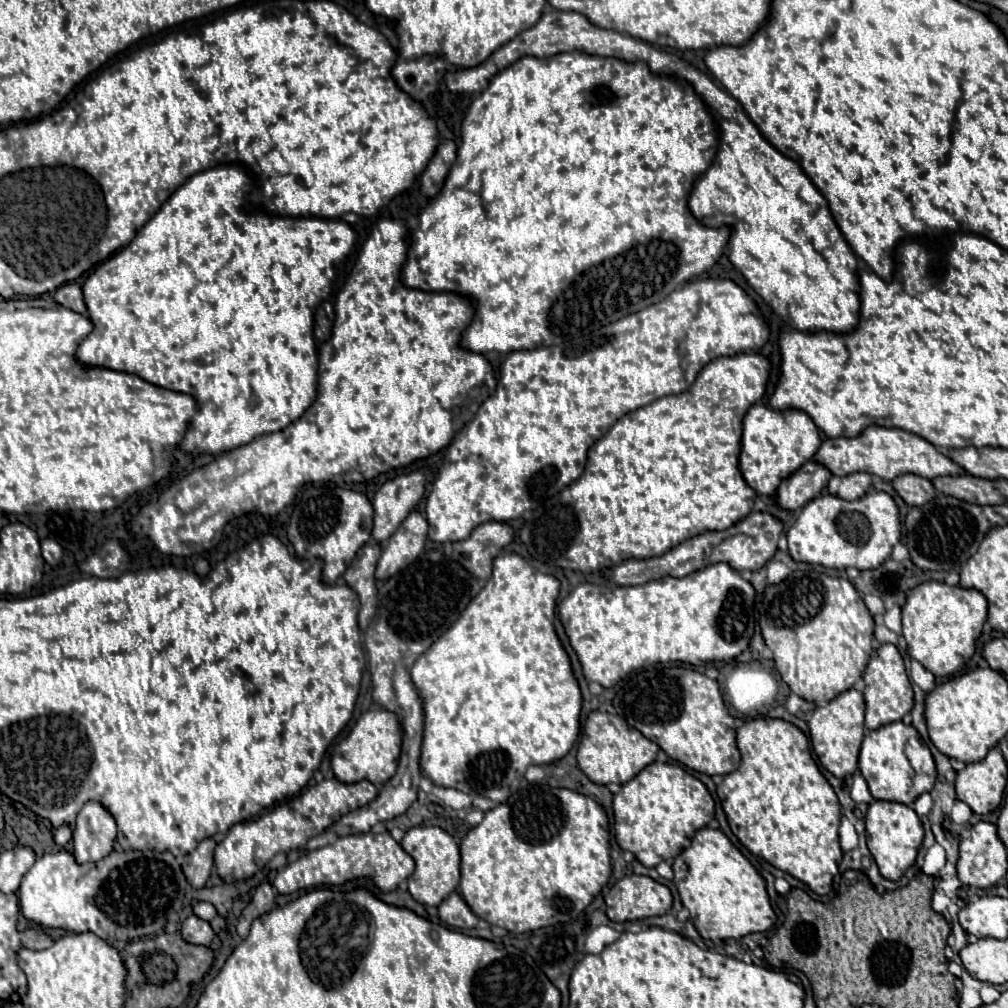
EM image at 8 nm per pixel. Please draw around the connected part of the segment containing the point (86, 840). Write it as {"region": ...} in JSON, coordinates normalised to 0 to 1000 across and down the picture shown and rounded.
{"region":[[[85,796],[73,815],[71,841],[77,857],[101,853],[115,833],[115,813],[99,796]]]}

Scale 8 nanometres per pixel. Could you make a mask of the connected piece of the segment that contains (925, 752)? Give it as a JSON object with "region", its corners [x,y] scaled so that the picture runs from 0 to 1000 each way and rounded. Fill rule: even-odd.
{"region":[[[885,716],[871,724],[859,726],[853,744],[853,766],[869,794],[893,798],[905,798],[913,788],[923,786],[929,776],[929,758],[923,742],[915,738],[911,724],[897,716]]]}

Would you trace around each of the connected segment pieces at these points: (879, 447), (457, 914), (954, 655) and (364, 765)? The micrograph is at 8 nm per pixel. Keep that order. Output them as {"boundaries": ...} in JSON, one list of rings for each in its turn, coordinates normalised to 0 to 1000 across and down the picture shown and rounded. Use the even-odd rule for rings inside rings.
{"boundaries":[[[[861,423],[849,435],[821,435],[815,438],[813,446],[810,448],[808,456],[817,460],[829,472],[841,472],[847,468],[861,468],[875,476],[887,476],[893,470],[911,470],[915,474],[927,476],[931,472],[950,472],[958,470],[940,450],[933,448],[921,437],[893,427],[893,425],[875,425],[875,423]]],[[[448,885],[437,899],[435,909],[438,915],[452,923],[464,923],[474,917],[474,909],[464,901],[460,891],[454,885]]],[[[917,577],[909,581],[895,601],[895,621],[901,649],[929,673],[946,671],[956,665],[968,645],[968,635],[978,617],[980,595],[970,585],[956,585],[937,577]]],[[[383,702],[365,704],[357,710],[345,732],[333,740],[329,748],[329,764],[335,774],[345,778],[357,776],[361,772],[369,776],[377,776],[377,772],[373,770],[375,766],[381,766],[383,774],[387,774],[387,770],[391,770],[395,760],[397,742],[399,742],[399,722],[395,710]]]]}

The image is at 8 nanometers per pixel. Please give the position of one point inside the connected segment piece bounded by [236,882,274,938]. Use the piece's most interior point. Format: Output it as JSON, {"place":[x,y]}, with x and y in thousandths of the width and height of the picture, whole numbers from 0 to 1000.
{"place":[261,893]}

